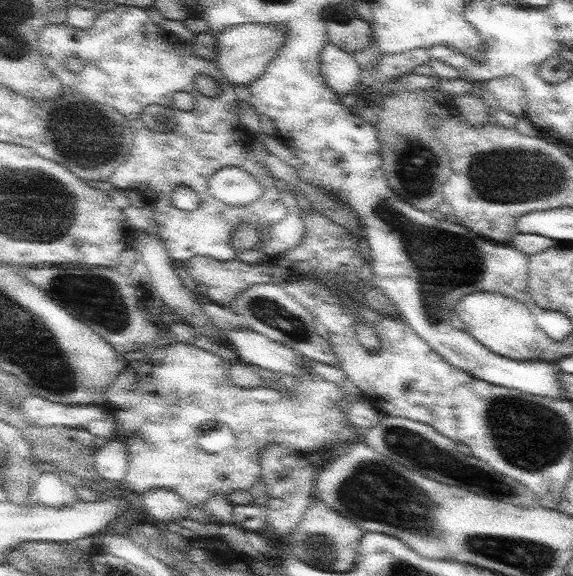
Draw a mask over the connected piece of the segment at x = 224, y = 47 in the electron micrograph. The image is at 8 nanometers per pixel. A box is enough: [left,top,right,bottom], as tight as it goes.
[213,23,288,85]

